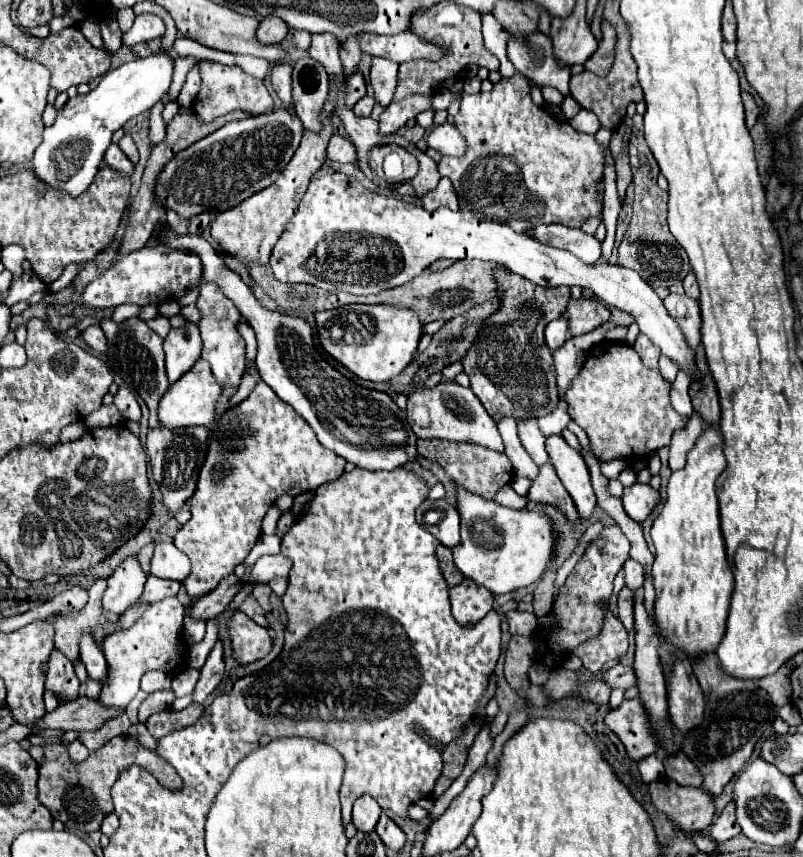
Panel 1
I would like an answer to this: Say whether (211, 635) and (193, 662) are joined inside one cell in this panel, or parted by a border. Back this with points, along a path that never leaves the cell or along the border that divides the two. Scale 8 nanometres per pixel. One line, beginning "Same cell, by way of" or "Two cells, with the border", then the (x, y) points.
Same cell, by way of (196, 663)

